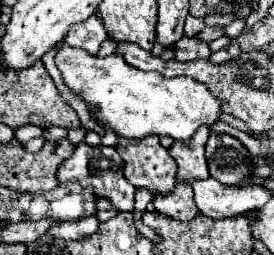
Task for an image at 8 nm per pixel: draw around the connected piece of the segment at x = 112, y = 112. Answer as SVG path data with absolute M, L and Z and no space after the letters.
M62 46L56 54L56 66L62 72L64 84L86 102L88 112L94 116L98 124L104 128L116 132L122 138L142 138L148 134L158 134L158 136L172 136L176 140L186 140L192 138L192 134L198 130L200 124L212 126L218 120L220 114L220 102L216 96L210 94L210 90L192 80L192 78L164 78L158 72L144 72L134 66L130 66L120 54L110 54L108 58L98 58L92 54L86 54L82 48L70 48Z

